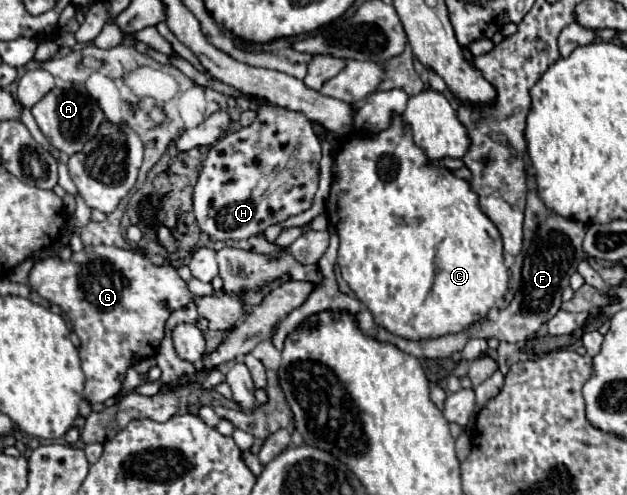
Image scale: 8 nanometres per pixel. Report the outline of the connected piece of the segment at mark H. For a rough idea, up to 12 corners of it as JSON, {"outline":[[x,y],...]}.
{"outline":[[260,105],[194,187],[200,229],[248,239],[306,211],[320,141]]}

